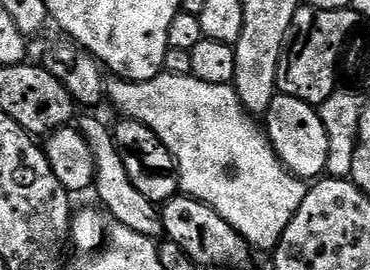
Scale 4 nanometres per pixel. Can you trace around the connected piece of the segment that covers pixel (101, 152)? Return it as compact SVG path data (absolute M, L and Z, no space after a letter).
M85 117L79 122L79 128L87 139L87 143L93 148L95 155L95 194L101 200L100 208L118 225L131 227L131 231L144 237L161 239L165 237L165 228L158 202L147 199L135 183L131 183L131 175L127 175L127 167L123 167L123 158L119 156L119 147L113 138L113 130L107 124L104 125L97 117Z

